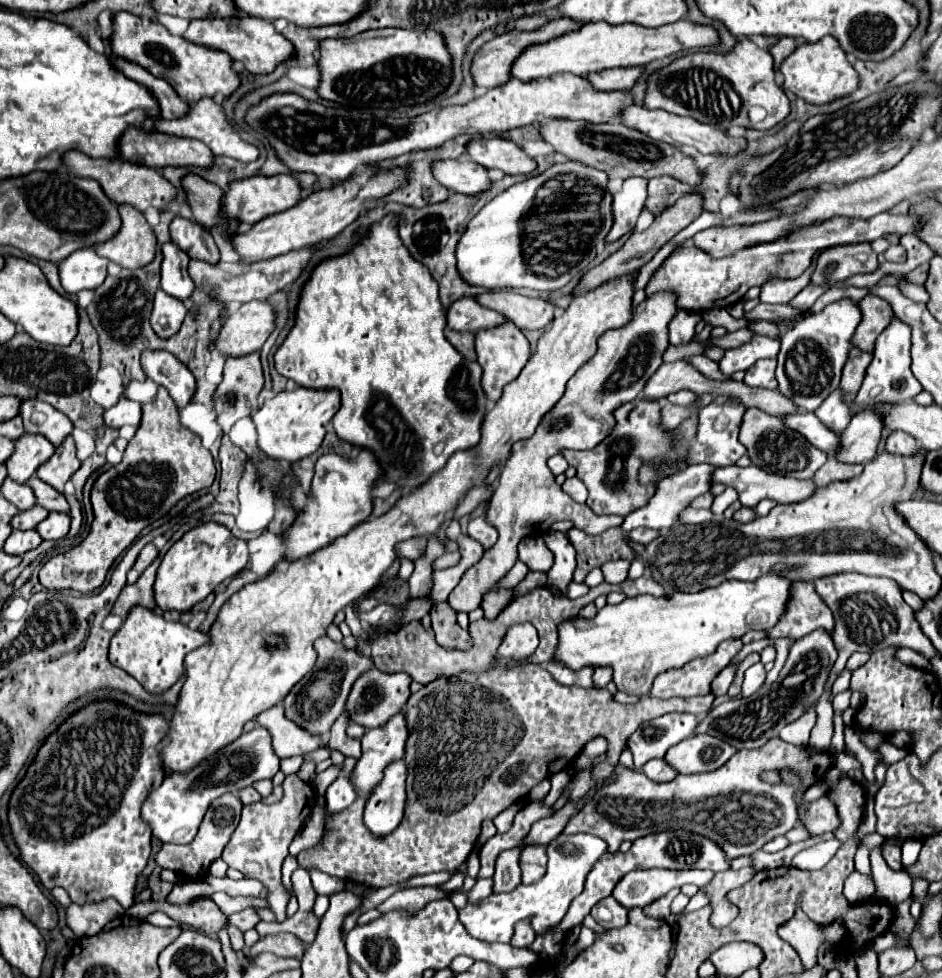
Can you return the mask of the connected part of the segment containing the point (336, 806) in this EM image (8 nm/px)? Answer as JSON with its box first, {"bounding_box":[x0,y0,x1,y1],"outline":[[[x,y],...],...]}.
{"bounding_box":[325,774,357,812],"outline":[[[341,774],[341,776],[337,776],[337,780],[327,788],[325,798],[327,798],[327,808],[329,808],[331,812],[339,812],[339,810],[347,808],[347,806],[357,798],[357,794],[355,794],[353,784],[349,784],[349,778]]]}

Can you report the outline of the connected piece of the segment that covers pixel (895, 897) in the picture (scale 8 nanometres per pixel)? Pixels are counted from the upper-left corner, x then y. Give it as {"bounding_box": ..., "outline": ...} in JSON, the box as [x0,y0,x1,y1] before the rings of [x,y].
{"bounding_box":[871,846,911,906],"outline":[[[875,846],[871,850],[871,868],[875,870],[873,872],[873,880],[875,880],[875,888],[877,888],[875,894],[881,902],[887,902],[889,906],[897,906],[897,904],[901,904],[903,900],[907,900],[911,896],[911,876],[907,872],[893,872],[887,866],[887,862],[883,858],[883,846]]]}

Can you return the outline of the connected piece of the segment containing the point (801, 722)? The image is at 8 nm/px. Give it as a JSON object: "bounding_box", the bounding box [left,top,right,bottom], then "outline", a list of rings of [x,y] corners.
{"bounding_box":[783,710,815,746],"outline":[[[811,710],[807,716],[799,718],[795,724],[789,724],[785,730],[783,730],[783,740],[785,742],[791,742],[791,744],[797,744],[797,746],[805,746],[809,742],[809,732],[811,728],[815,726],[815,712]]]}

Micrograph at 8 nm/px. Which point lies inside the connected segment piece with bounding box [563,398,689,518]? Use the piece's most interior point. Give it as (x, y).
(610, 471)

